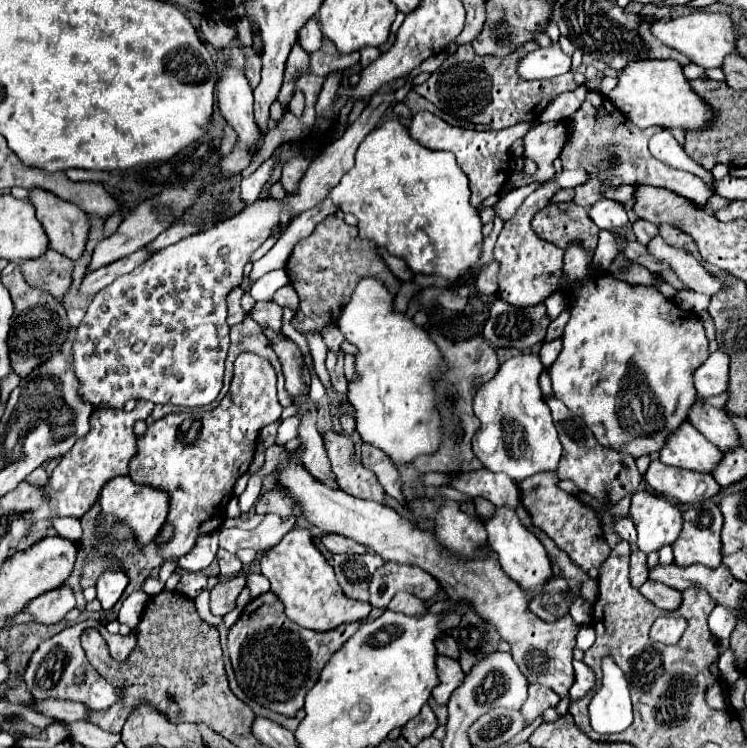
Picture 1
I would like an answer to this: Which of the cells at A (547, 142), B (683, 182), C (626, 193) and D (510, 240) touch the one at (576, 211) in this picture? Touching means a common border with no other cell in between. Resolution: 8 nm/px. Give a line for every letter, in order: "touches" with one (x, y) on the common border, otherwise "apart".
A: apart
B: touches (580, 205)
C: apart
D: touches (537, 234)

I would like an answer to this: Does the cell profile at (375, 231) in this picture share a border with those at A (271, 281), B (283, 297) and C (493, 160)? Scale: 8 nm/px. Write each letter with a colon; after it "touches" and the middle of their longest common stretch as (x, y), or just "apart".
A: touches (267, 272)
B: apart
C: touches (455, 161)

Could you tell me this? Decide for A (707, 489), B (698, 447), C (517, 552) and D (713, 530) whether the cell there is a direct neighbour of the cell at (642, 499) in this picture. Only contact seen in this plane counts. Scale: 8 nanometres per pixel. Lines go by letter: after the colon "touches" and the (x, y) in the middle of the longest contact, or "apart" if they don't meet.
A: touches (664, 496)
B: apart
C: apart
D: touches (681, 526)

